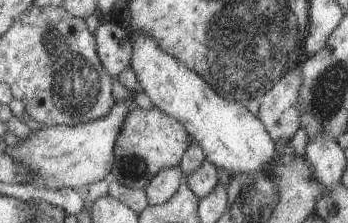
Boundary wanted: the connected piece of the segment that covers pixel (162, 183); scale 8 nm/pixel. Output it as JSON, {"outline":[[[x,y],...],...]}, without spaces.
{"outline":[[[180,164],[159,171],[144,187],[150,205],[162,204],[171,199],[177,193],[184,179]]]}

